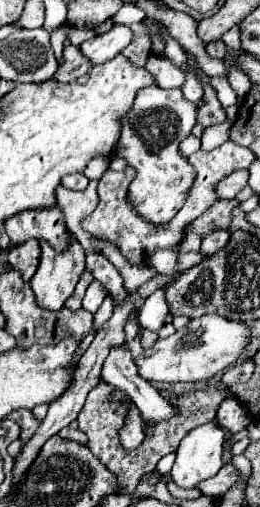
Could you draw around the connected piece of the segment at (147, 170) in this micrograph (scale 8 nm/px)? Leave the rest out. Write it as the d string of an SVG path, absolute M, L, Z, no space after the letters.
M149 86L137 92L131 112L121 118L117 156L125 158L137 172L129 186L127 200L143 220L149 220L155 226L167 224L181 210L181 204L185 204L197 176L193 166L187 162L187 156L179 152L179 144L191 134L195 122L195 104L189 104L179 88L163 90L159 86Z

